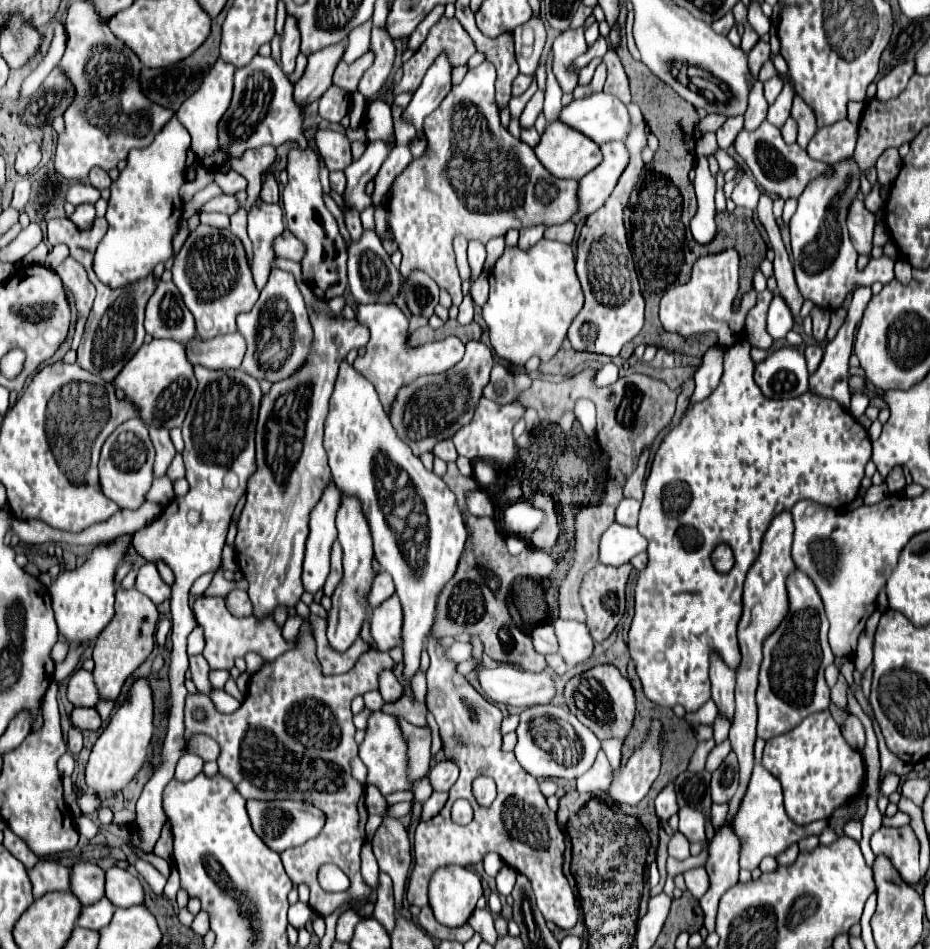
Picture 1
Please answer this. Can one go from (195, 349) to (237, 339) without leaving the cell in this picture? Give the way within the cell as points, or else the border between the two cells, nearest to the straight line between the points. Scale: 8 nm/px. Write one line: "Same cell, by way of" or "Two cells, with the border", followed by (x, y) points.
Same cell, by way of (216, 345)

